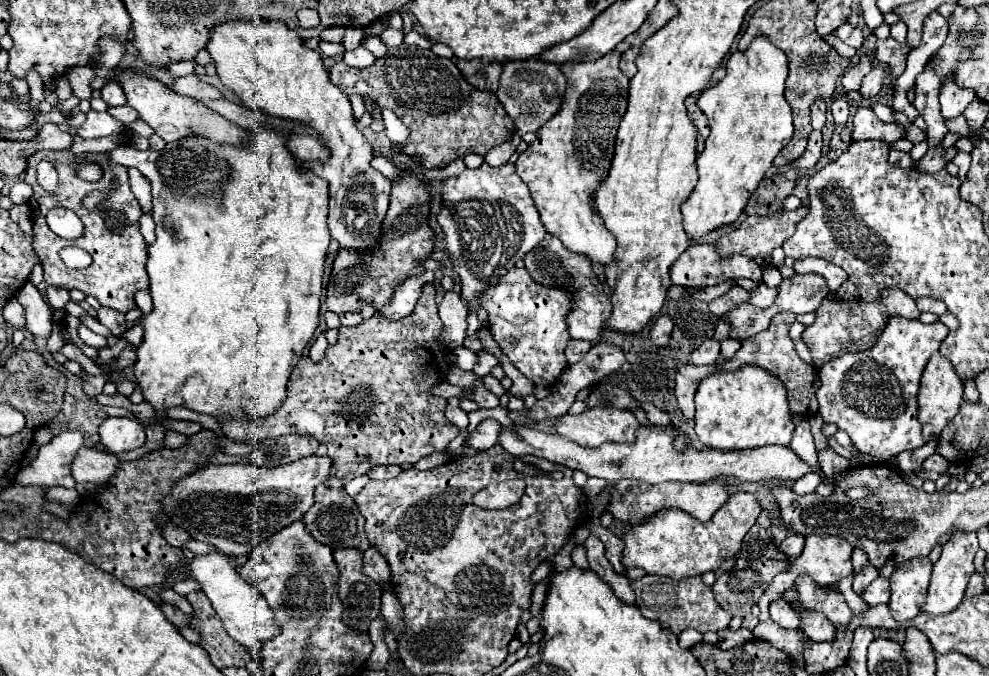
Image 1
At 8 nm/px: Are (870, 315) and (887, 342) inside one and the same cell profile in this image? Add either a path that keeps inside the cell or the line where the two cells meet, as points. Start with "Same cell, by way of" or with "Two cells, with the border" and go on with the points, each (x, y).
Two cells, with the border (834, 360), (845, 355), (847, 352), (859, 353), (872, 348), (880, 333), (883, 333), (888, 319), (894, 317), (909, 320), (919, 319)

